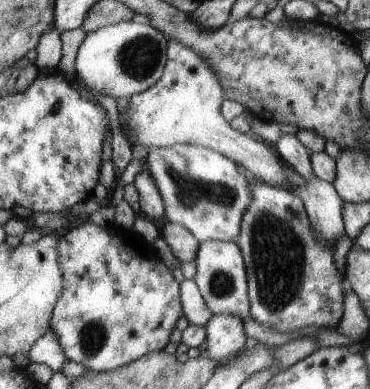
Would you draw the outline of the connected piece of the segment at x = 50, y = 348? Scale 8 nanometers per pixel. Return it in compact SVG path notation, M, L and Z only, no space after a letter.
M49 322L44 334L40 335L40 338L36 339L34 345L30 347L28 361L29 363L42 364L46 372L62 373L65 359L64 349L56 339L56 333L52 331L52 325Z

